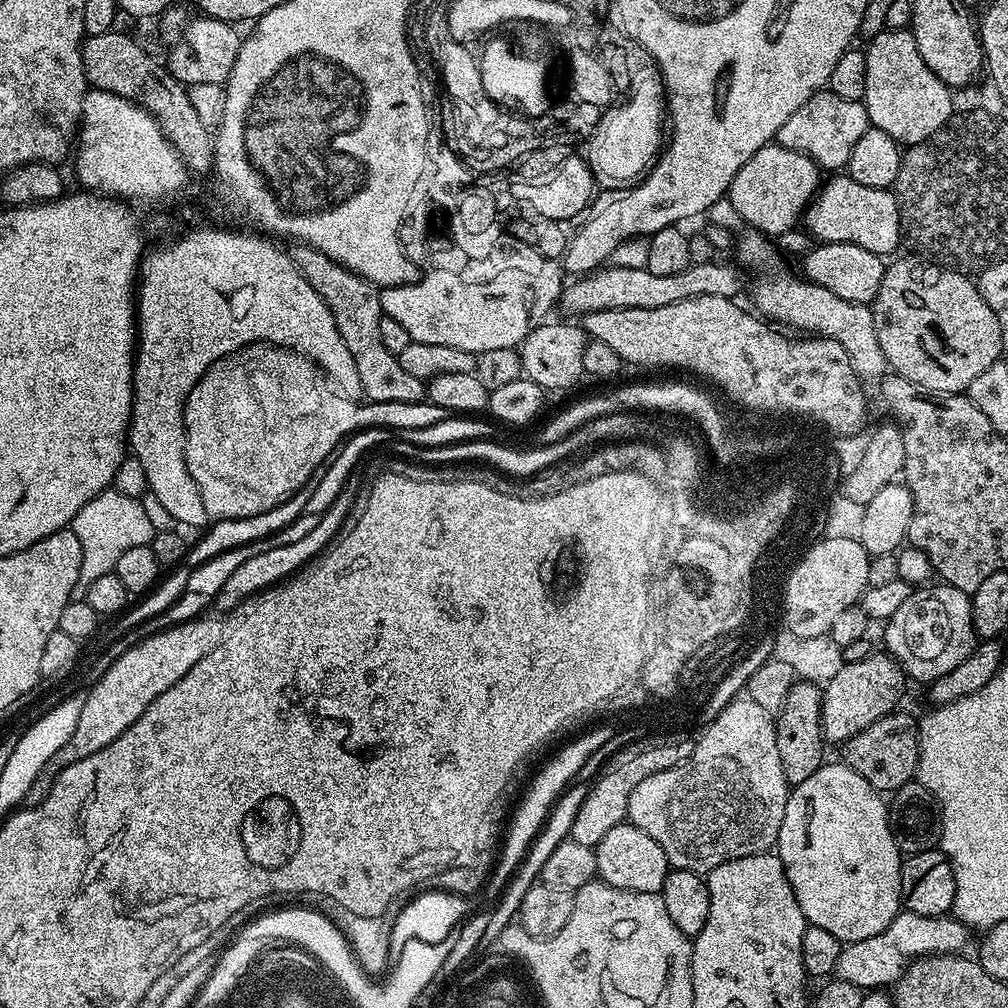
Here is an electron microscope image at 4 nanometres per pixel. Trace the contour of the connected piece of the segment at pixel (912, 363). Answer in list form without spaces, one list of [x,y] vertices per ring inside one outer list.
[[[907,254],[901,260],[893,259],[885,267],[882,286],[878,288],[876,299],[870,307],[874,314],[874,330],[878,330],[878,342],[882,345],[882,354],[886,354],[889,369],[895,375],[909,380],[929,394],[964,394],[970,382],[994,366],[1005,351],[1002,346],[1002,326],[986,306],[979,287],[972,284],[965,273],[935,264],[915,254]]]

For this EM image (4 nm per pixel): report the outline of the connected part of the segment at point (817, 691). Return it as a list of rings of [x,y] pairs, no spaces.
[[[797,682],[793,684],[786,702],[775,717],[778,753],[785,780],[790,786],[806,782],[814,770],[825,763],[823,748],[826,747],[822,726],[822,702],[824,693],[819,683]]]

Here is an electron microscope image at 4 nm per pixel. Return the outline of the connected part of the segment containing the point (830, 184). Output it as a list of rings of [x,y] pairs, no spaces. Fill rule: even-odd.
[[[836,174],[833,180],[825,179],[822,187],[812,197],[803,217],[803,227],[808,227],[817,241],[826,244],[846,242],[862,246],[882,258],[893,255],[896,247],[901,247],[900,215],[895,191],[874,186],[862,186],[846,174]]]

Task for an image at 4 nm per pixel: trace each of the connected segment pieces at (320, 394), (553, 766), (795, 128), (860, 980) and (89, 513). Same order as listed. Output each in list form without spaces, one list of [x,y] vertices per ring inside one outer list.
[[[247,344],[244,348],[240,348],[228,356],[223,356],[221,360],[210,365],[206,374],[202,374],[202,378],[194,386],[194,390],[190,390],[188,401],[184,404],[186,466],[198,486],[198,494],[202,494],[202,502],[206,505],[209,517],[216,520],[237,520],[238,518],[266,514],[280,504],[286,503],[290,498],[294,498],[294,494],[298,494],[298,490],[302,490],[306,486],[306,482],[313,480],[317,473],[329,463],[330,457],[341,447],[345,438],[367,429],[364,420],[388,420],[388,430],[398,430],[398,428],[411,430],[434,426],[435,423],[442,422],[450,416],[448,409],[431,402],[426,408],[408,408],[409,405],[410,402],[388,402],[388,408],[371,408],[368,402],[348,400],[334,387],[326,373],[310,358],[297,352],[291,352],[288,348],[279,348],[277,344]]]
[[[608,726],[588,732],[560,749],[554,758],[543,766],[542,770],[531,782],[528,792],[521,800],[515,814],[513,811],[511,815],[509,821],[509,824],[511,823],[510,830],[506,836],[500,860],[496,868],[495,866],[493,867],[491,876],[489,877],[489,887],[492,886],[497,892],[503,891],[506,888],[528,853],[532,842],[540,833],[553,805],[571,785],[571,782],[575,779],[580,768],[584,766],[586,760],[588,760],[596,750],[599,750],[604,742],[610,740],[613,733],[613,727]]]
[[[821,90],[815,92],[806,102],[802,102],[802,106],[794,110],[794,114],[790,114],[782,130],[778,130],[775,143],[786,150],[806,154],[815,164],[819,164],[821,169],[840,170],[847,165],[858,138],[866,134],[869,126],[868,115],[861,101],[838,98],[838,94]]]
[[[901,910],[874,938],[862,938],[862,942],[850,942],[841,947],[835,979],[850,982],[865,990],[884,990],[896,983],[897,978],[921,956],[946,956],[960,954],[968,944],[970,929],[951,915],[923,916]]]
[[[105,490],[99,492],[78,514],[74,514],[70,525],[72,533],[82,545],[82,570],[78,570],[78,582],[75,595],[87,597],[90,582],[102,578],[102,574],[116,571],[118,558],[126,554],[133,546],[149,546],[156,535],[154,526],[150,524],[149,516],[143,509],[141,501],[135,496],[127,496],[124,492]]]

